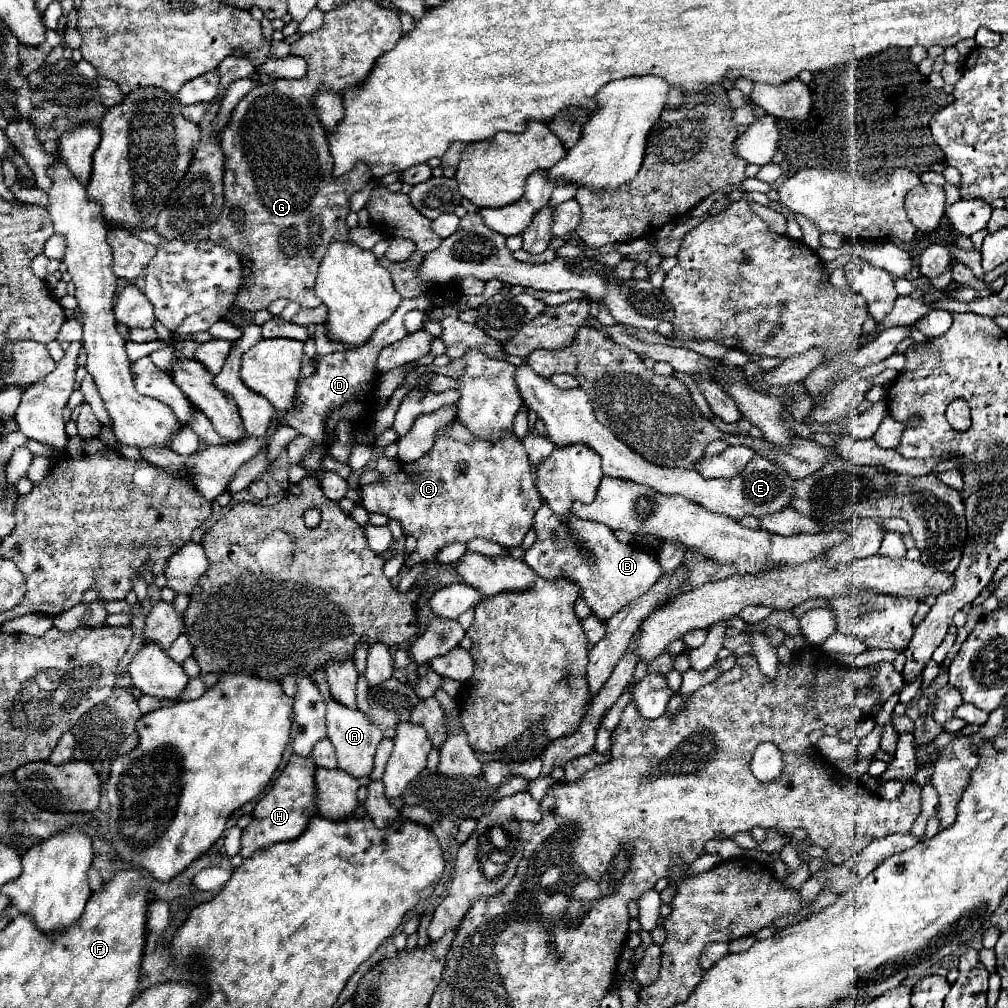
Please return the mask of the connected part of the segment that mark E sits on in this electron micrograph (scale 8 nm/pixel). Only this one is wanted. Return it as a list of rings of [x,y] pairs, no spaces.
[[[522,364],[516,368],[516,384],[520,390],[522,400],[526,402],[528,410],[536,412],[536,416],[544,422],[548,436],[556,446],[568,446],[568,444],[588,444],[592,450],[596,450],[602,458],[604,474],[616,476],[624,480],[632,480],[644,486],[654,488],[660,494],[680,494],[710,512],[726,514],[734,520],[740,520],[744,516],[764,516],[778,510],[784,510],[790,506],[792,500],[792,488],[796,478],[792,478],[782,466],[768,460],[766,456],[754,454],[754,458],[746,464],[742,474],[734,478],[714,478],[706,480],[696,470],[684,470],[684,468],[662,468],[658,464],[646,462],[638,452],[632,452],[628,446],[618,440],[610,428],[600,424],[594,416],[594,410],[588,402],[588,396],[582,388],[574,390],[562,390],[556,388],[548,378],[542,378],[532,372],[528,364]]]

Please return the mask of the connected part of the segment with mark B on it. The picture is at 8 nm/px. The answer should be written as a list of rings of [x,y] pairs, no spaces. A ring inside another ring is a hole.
[[[542,504],[536,510],[532,528],[536,532],[536,542],[526,550],[524,562],[538,576],[562,576],[578,582],[586,604],[600,620],[608,620],[630,600],[648,592],[648,588],[662,576],[662,566],[654,550],[644,548],[638,542],[620,542],[610,528],[604,528],[604,524],[580,520],[576,516],[564,524],[564,520],[560,520],[560,516],[556,516],[548,504]]]

